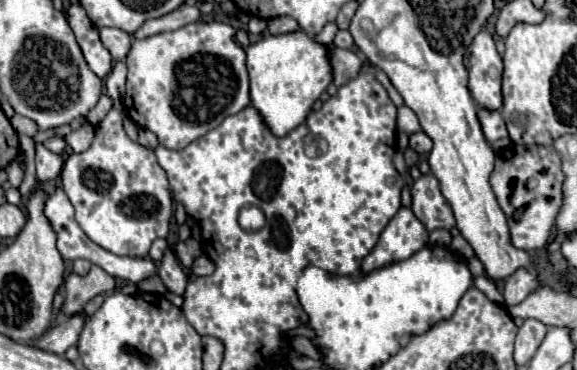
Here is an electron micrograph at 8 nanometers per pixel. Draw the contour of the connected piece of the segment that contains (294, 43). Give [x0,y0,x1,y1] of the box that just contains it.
[245,30,333,136]

